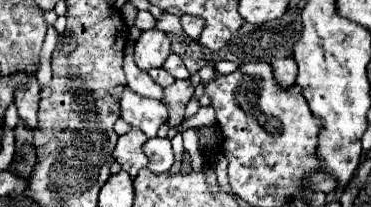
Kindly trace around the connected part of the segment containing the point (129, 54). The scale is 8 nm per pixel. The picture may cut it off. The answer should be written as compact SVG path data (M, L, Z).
M129 39L127 47L125 47L125 55L123 55L123 69L127 75L127 87L133 89L135 93L143 95L143 97L155 97L161 99L161 87L147 75L143 73L135 61L133 61L133 39Z

